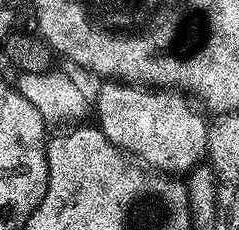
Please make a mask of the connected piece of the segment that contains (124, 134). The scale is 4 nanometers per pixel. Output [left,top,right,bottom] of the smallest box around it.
[95,82,210,174]

